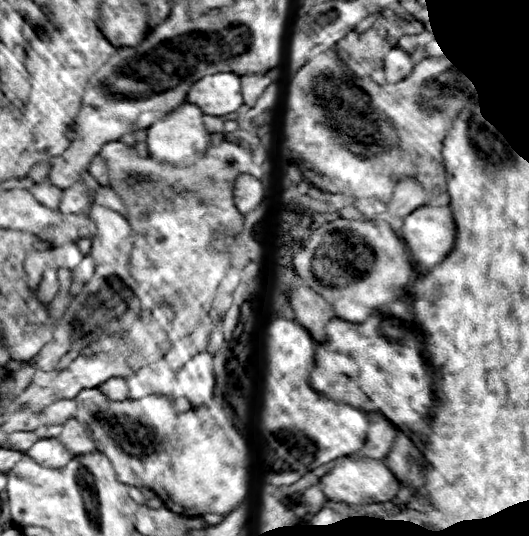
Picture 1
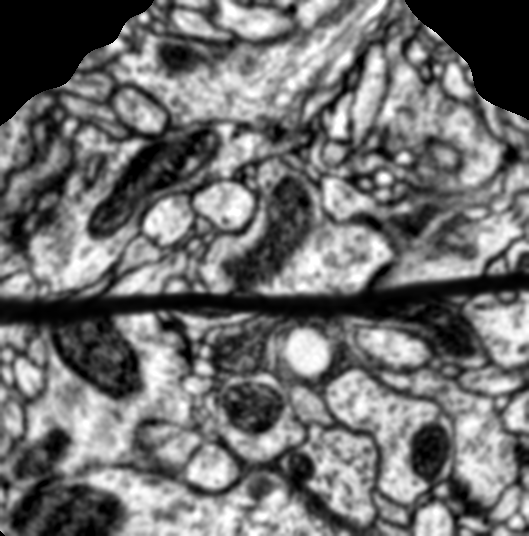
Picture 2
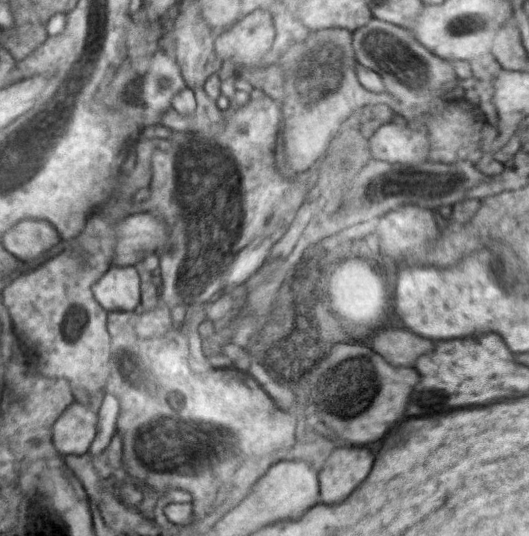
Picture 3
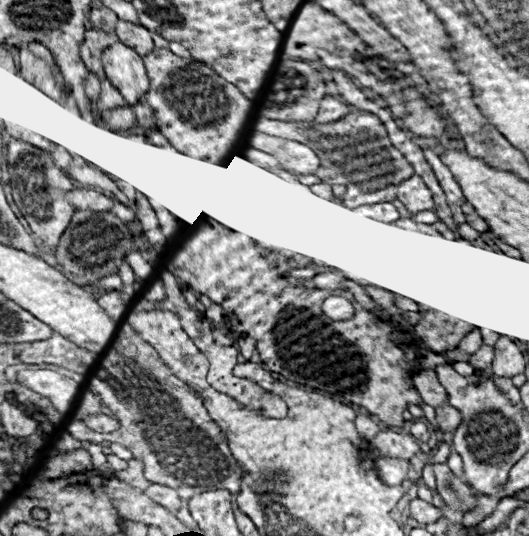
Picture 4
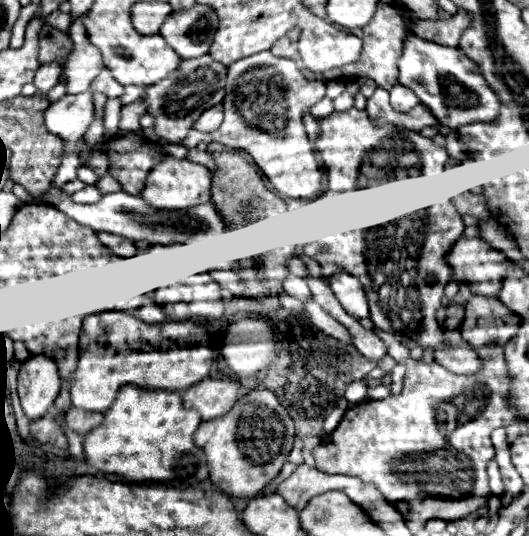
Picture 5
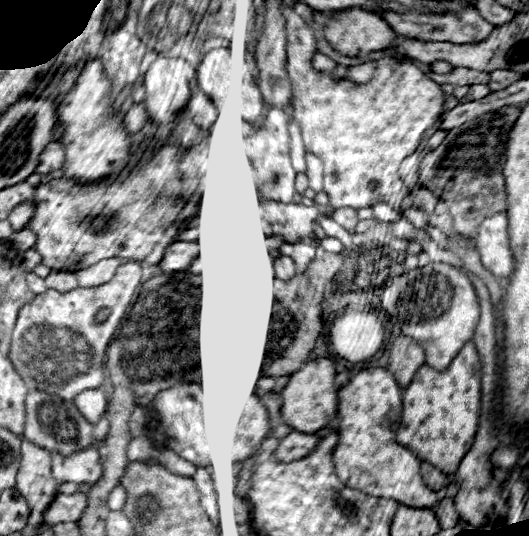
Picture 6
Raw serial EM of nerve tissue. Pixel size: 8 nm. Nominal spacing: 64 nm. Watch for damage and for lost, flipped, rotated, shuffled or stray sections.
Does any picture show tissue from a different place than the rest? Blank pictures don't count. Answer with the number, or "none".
4

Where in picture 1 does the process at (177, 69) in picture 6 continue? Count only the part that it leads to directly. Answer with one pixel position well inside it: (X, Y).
(179, 140)

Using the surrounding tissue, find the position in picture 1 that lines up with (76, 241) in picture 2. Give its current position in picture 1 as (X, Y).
(263, 21)

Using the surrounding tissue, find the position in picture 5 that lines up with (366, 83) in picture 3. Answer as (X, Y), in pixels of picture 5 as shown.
(218, 119)

